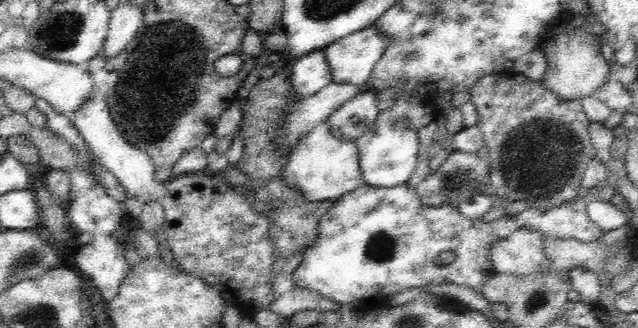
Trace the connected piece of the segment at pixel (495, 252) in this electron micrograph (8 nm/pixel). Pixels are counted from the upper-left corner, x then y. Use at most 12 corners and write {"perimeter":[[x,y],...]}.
{"perimeter":[[520,227],[492,243],[495,272],[544,270],[541,233]]}

